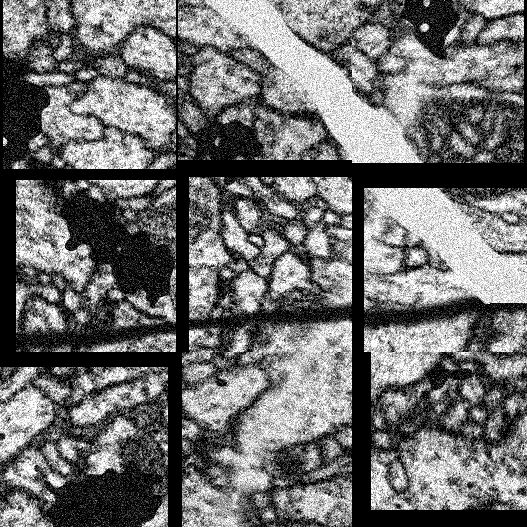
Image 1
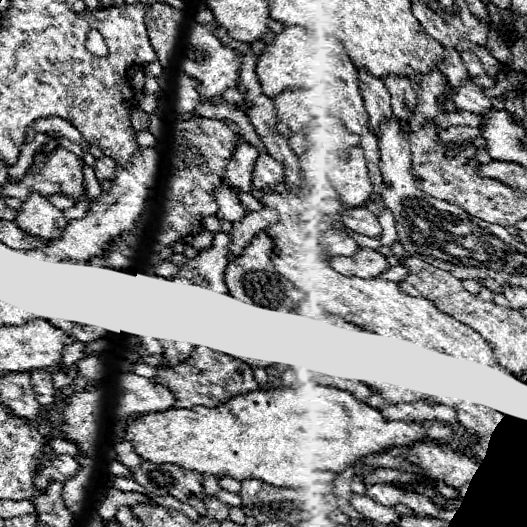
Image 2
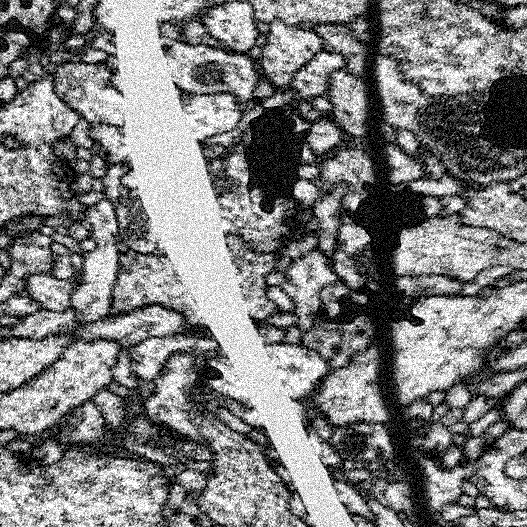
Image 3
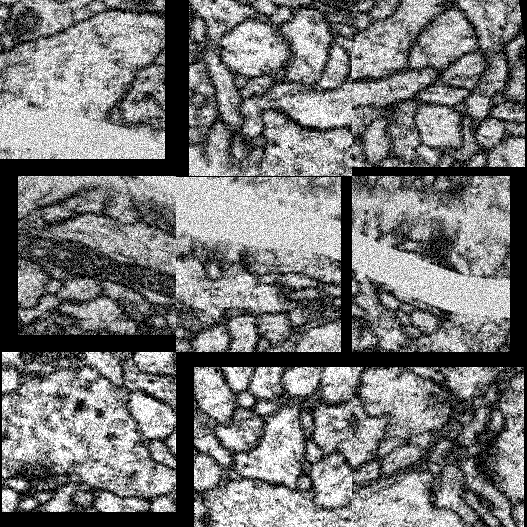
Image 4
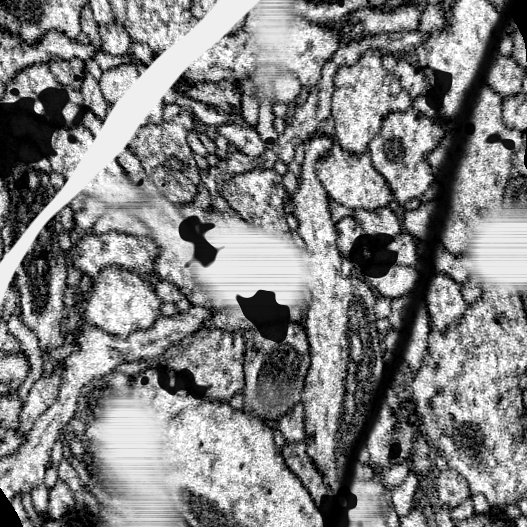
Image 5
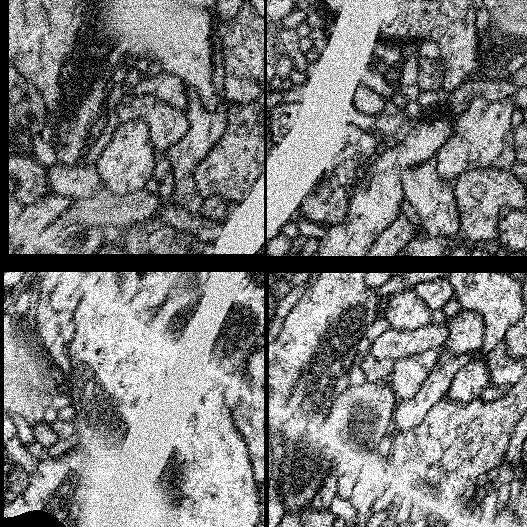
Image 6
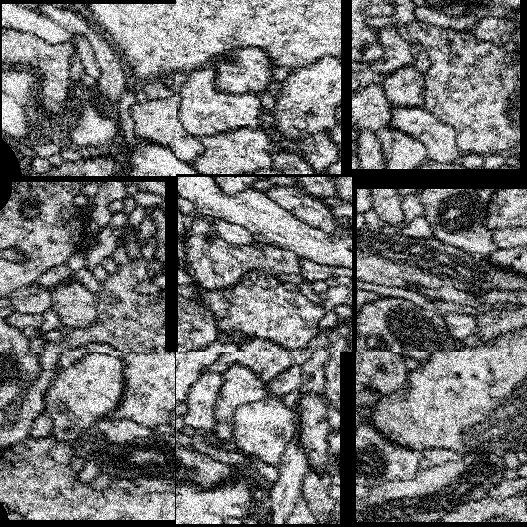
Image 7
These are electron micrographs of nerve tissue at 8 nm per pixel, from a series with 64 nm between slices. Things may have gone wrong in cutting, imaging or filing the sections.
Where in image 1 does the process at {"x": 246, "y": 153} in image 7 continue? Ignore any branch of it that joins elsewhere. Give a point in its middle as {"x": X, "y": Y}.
{"x": 119, "y": 157}

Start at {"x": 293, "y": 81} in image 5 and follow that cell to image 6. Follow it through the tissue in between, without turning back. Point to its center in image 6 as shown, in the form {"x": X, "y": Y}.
{"x": 430, "y": 74}

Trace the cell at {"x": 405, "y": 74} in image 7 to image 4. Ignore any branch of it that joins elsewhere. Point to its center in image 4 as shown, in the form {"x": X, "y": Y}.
{"x": 156, "y": 420}

